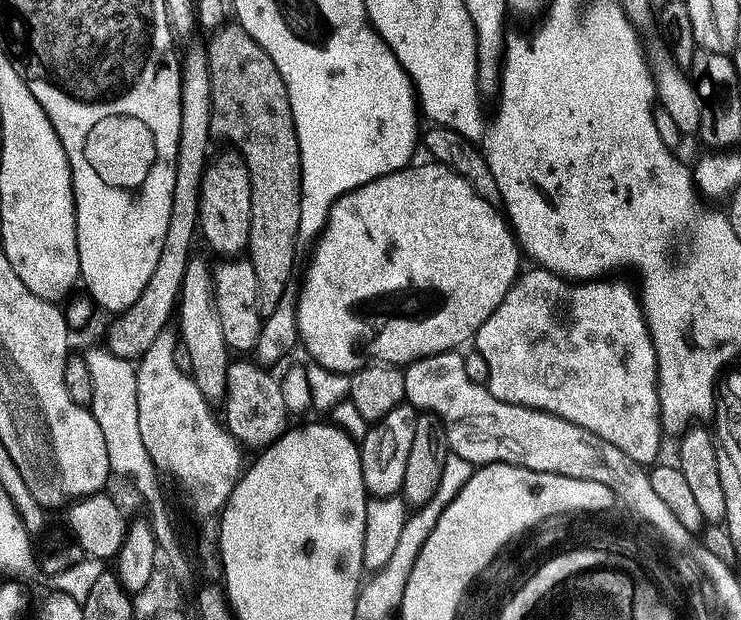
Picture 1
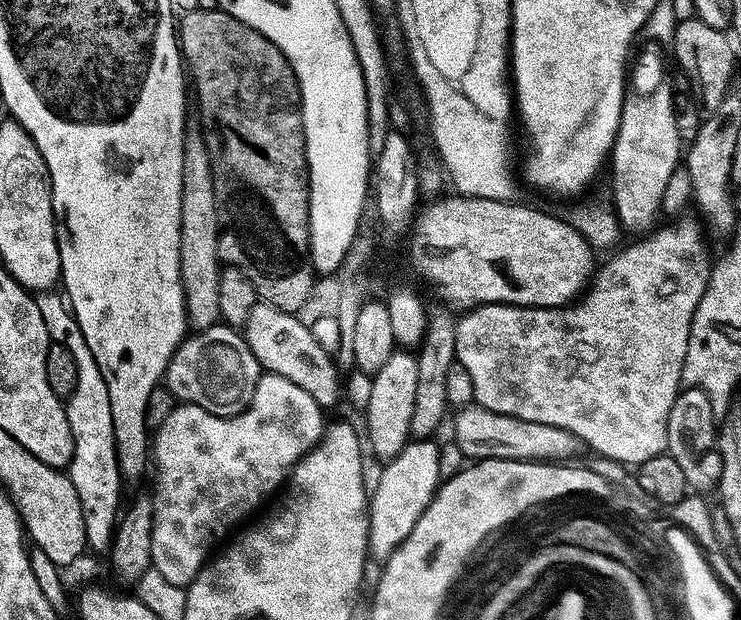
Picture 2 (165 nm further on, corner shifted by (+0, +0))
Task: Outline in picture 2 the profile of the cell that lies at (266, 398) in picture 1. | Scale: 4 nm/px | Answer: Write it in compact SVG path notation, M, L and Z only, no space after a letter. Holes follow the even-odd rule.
M219 322L213 328L197 331L185 339L180 349L176 351L175 358L170 362L166 385L180 404L197 404L198 407L206 409L218 418L234 418L250 406L258 390L261 375L260 363L258 358L254 358L254 350L250 350L248 341L237 329Z

